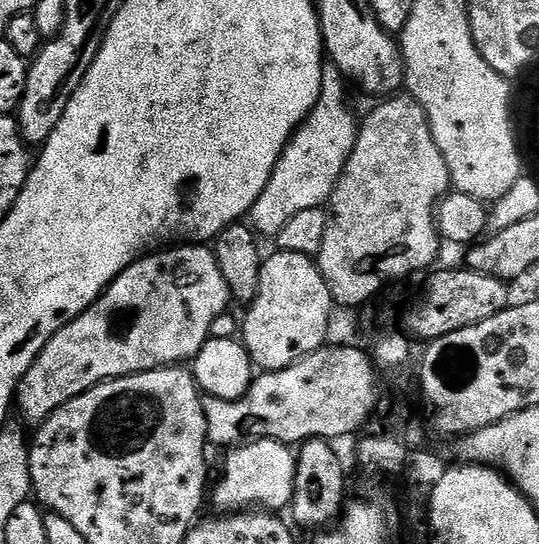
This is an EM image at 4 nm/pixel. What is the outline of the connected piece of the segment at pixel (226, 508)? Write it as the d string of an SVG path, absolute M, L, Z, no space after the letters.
M251 440L230 451L221 472L217 489L212 489L214 500L225 514L237 514L256 506L261 510L288 509L292 502L293 482L297 466L297 456L288 444L277 440Z

